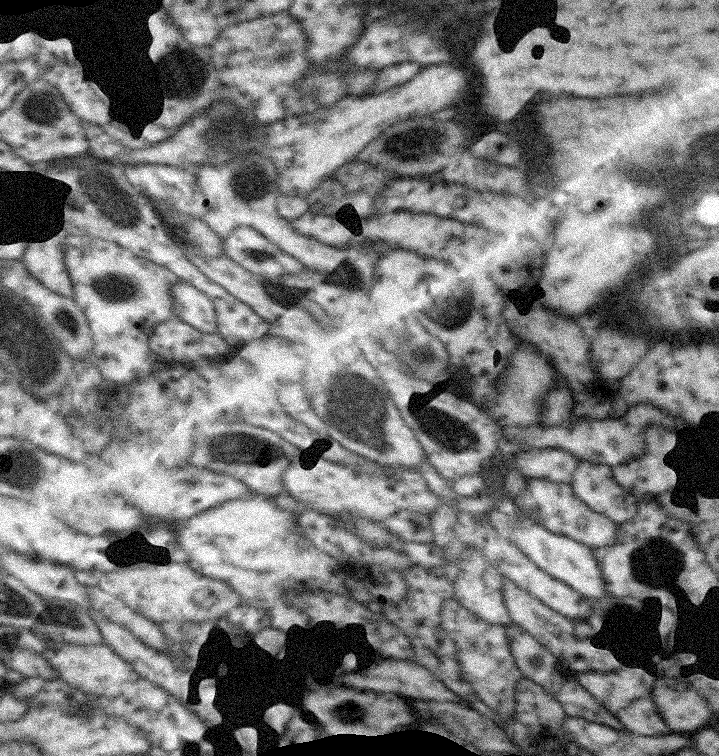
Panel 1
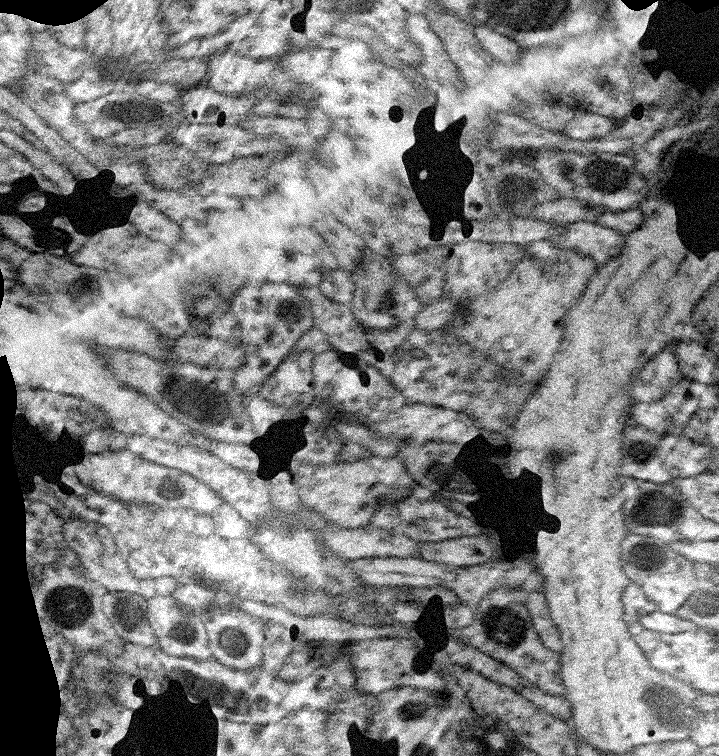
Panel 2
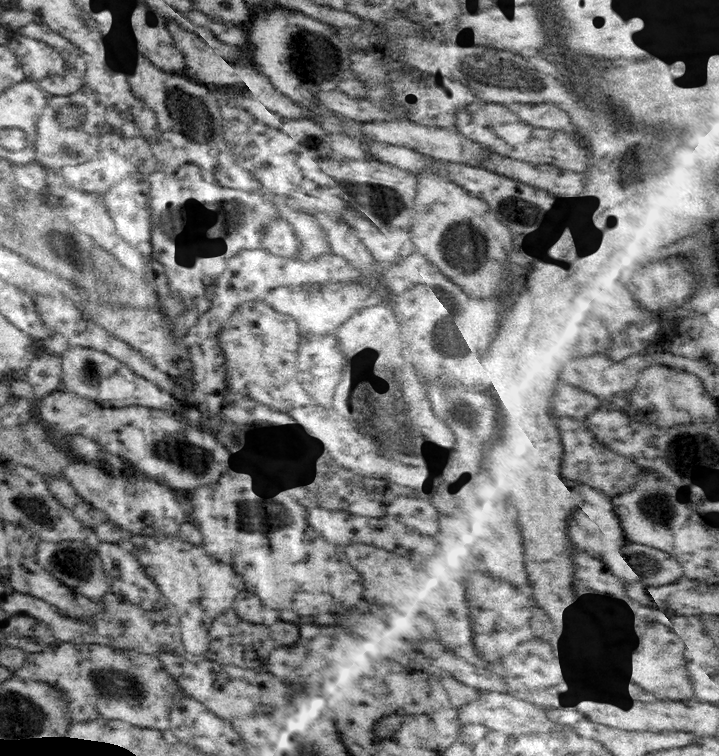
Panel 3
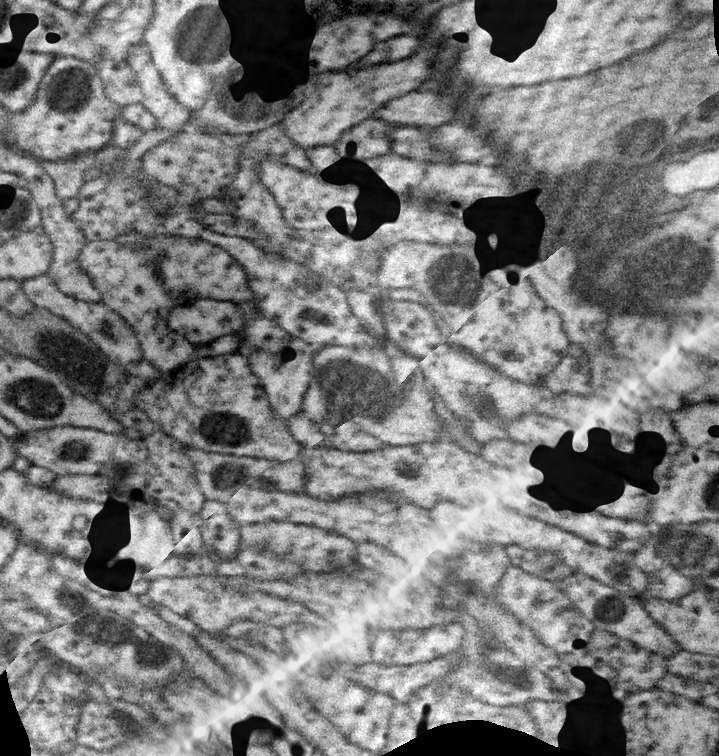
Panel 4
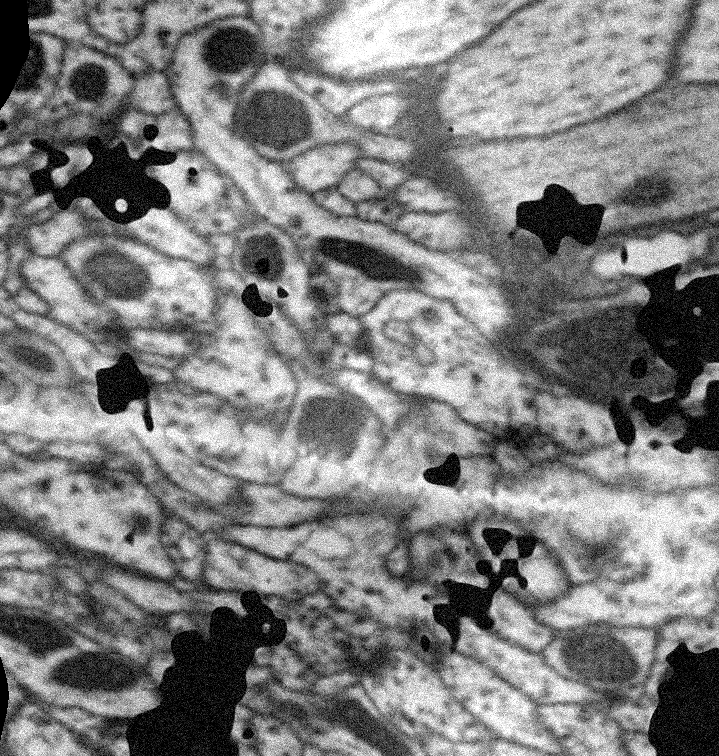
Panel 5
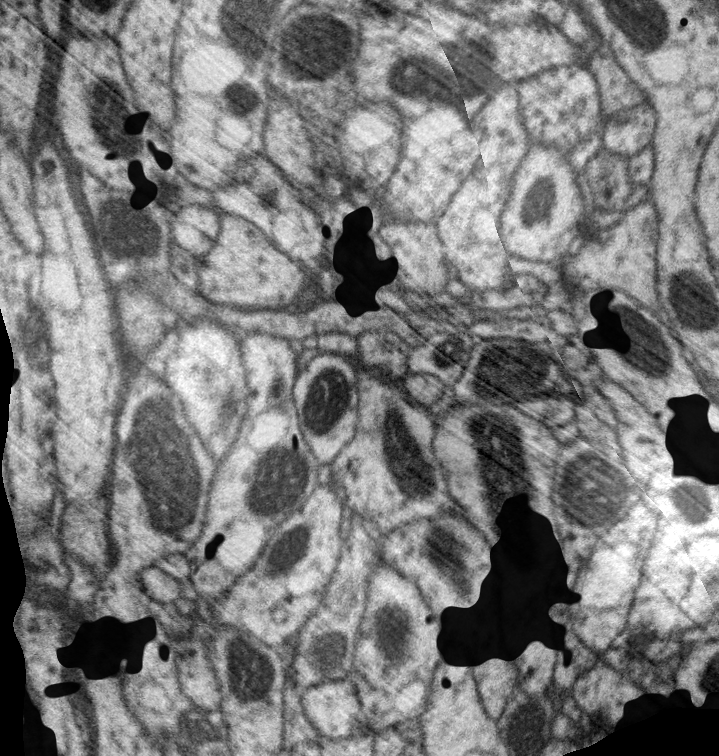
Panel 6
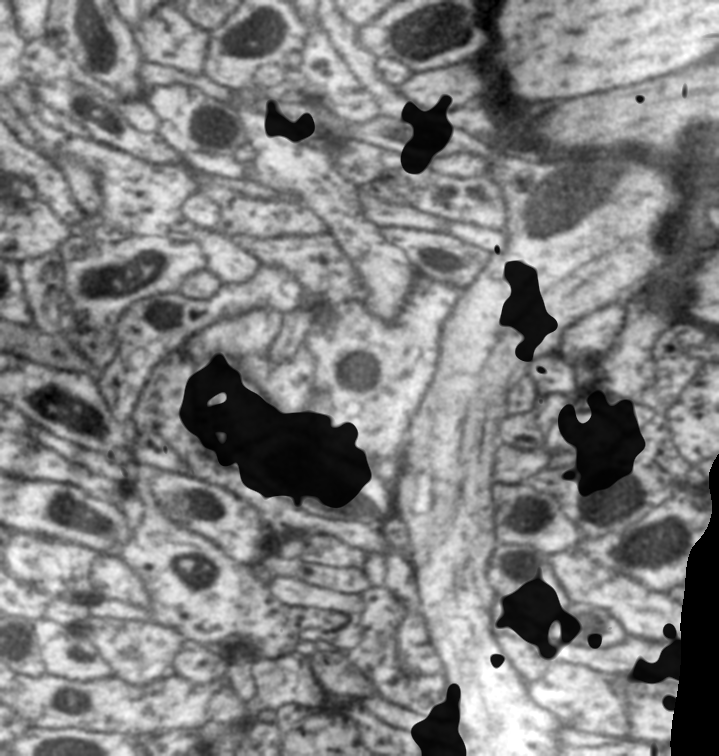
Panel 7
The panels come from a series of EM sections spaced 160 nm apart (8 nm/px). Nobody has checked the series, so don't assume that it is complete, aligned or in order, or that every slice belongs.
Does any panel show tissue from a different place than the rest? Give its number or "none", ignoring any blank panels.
6

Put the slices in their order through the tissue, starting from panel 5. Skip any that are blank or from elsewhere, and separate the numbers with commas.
5, 4, 1, 3, 7, 2

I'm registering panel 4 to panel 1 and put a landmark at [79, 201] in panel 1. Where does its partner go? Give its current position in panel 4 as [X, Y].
[111, 198]

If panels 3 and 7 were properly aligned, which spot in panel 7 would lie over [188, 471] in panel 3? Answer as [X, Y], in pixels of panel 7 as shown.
[107, 543]

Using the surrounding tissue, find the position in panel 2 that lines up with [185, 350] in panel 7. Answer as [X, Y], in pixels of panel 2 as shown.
[311, 343]

